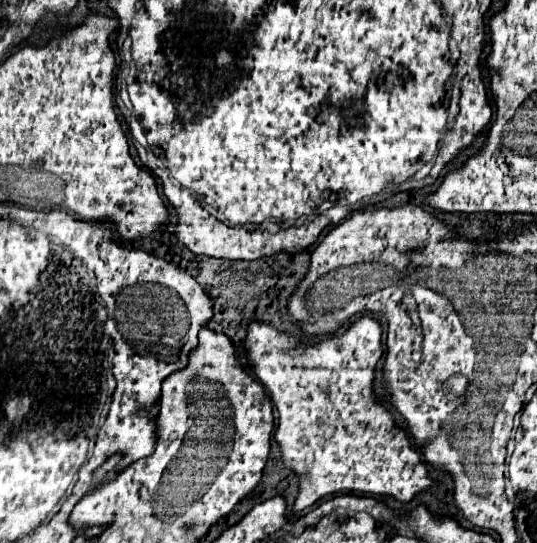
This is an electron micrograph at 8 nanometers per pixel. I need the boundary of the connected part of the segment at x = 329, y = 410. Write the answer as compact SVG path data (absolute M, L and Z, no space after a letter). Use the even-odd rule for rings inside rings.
M364 316L342 336L329 336L313 346L304 344L298 337L280 334L268 324L254 322L248 328L246 350L256 376L266 384L280 412L276 440L282 448L284 464L300 476L300 494L294 502L294 512L302 512L320 498L336 492L394 496L400 502L410 502L418 492L432 486L426 466L420 464L421 453L410 446L406 434L394 426L392 416L384 408L372 408L376 404L372 394L374 366L382 356L382 328L378 320ZM404 472L410 472L410 476L404 478Z

